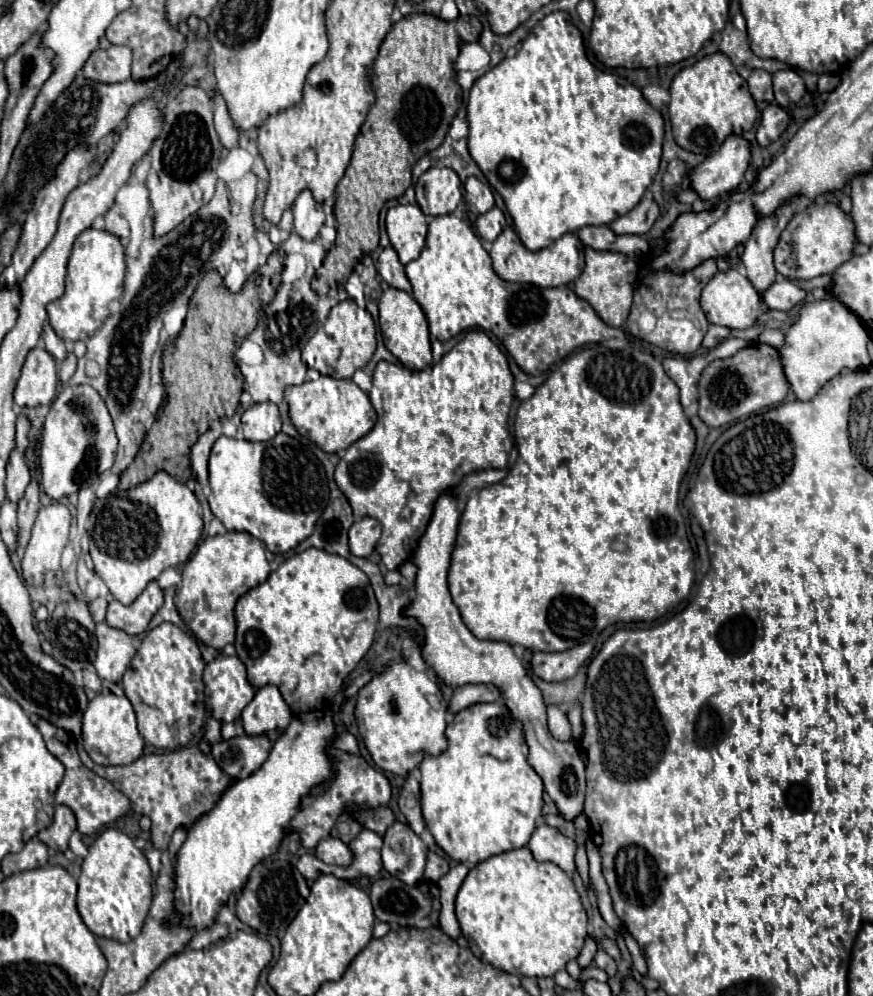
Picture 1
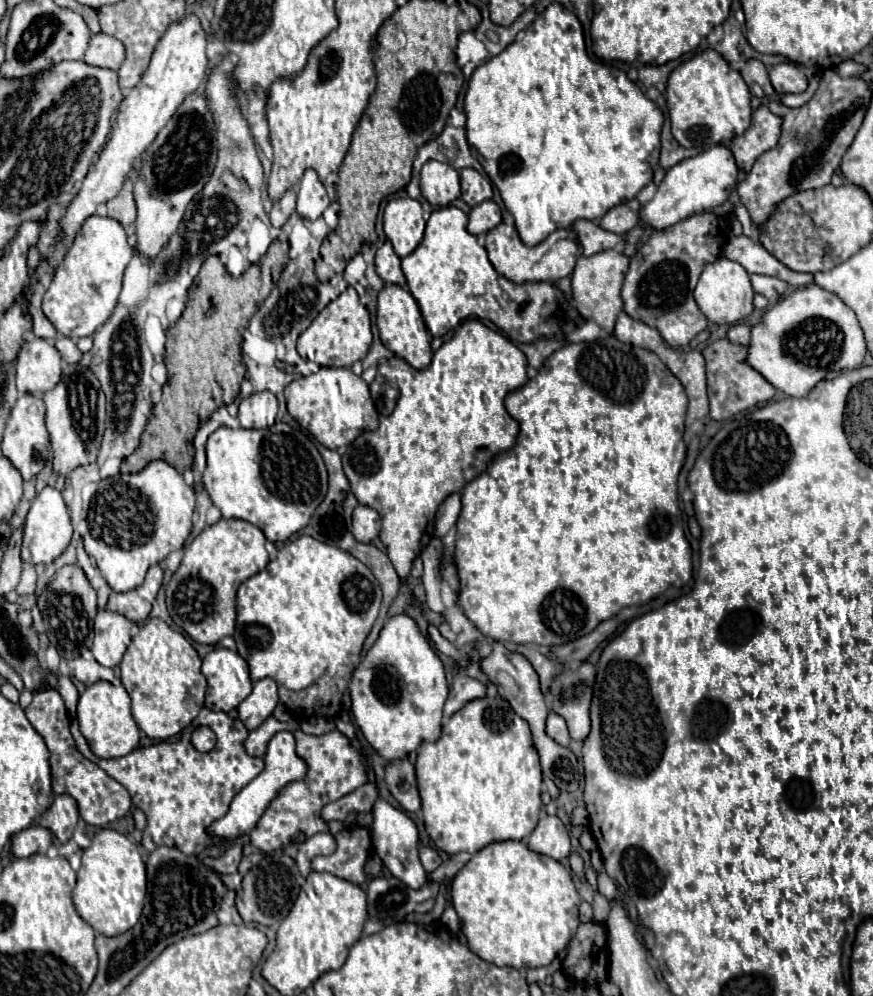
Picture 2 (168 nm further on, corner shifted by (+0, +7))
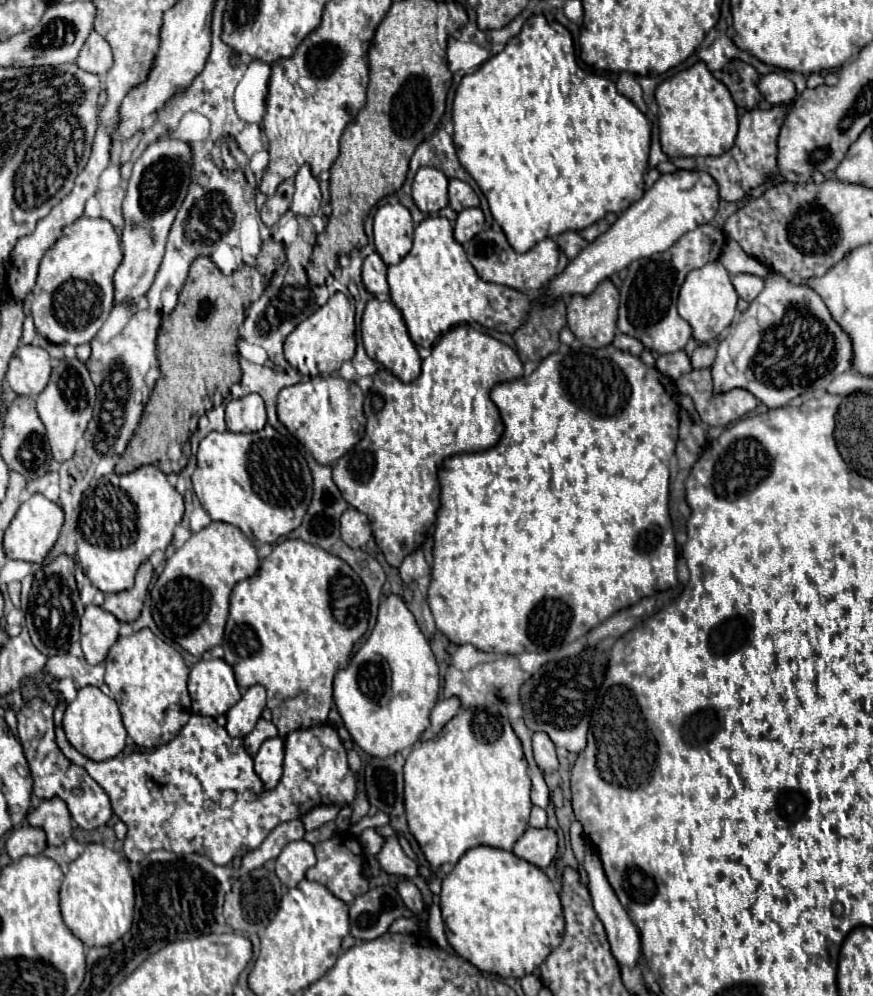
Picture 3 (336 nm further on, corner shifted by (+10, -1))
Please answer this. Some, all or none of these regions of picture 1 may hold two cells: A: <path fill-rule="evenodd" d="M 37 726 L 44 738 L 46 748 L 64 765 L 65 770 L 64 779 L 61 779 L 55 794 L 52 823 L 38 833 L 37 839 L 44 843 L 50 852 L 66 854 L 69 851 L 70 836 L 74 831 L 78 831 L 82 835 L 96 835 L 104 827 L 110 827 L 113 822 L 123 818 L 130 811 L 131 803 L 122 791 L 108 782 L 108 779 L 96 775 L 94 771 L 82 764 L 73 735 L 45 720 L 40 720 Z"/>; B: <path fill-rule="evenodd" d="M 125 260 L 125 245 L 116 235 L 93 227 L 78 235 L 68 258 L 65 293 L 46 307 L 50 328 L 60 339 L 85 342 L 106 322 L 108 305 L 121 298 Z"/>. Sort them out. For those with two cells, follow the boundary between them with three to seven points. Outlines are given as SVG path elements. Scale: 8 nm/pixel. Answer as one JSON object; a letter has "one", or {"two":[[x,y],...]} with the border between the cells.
{"A":{"two":[[55,804],[65,804],[69,808],[75,818],[77,830]]},"B":"one"}

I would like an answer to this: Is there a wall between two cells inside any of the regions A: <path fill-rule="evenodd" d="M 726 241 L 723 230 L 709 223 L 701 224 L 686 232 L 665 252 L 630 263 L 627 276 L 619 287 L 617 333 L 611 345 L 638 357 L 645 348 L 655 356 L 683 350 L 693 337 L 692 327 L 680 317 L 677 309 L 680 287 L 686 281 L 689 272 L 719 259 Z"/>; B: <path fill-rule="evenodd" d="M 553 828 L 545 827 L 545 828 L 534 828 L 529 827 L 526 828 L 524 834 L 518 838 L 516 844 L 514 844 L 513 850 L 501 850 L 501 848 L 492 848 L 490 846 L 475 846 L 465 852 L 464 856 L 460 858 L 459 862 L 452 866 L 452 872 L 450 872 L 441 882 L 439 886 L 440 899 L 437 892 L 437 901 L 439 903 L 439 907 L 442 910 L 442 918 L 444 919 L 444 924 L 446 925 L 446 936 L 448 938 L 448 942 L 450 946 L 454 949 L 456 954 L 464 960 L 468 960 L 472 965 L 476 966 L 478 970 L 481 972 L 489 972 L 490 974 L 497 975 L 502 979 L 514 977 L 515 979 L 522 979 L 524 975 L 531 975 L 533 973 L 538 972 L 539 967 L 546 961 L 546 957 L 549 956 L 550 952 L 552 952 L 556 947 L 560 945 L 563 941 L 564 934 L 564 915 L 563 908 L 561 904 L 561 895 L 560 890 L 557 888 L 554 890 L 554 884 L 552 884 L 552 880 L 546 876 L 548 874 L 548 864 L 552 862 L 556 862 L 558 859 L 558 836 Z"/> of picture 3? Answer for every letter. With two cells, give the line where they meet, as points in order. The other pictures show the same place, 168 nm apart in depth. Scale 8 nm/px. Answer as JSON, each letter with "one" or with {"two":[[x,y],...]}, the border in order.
{"A":{"two":[[617,331],[635,337],[645,347]]},"B":{"two":[[510,851],[528,861],[546,870]]}}

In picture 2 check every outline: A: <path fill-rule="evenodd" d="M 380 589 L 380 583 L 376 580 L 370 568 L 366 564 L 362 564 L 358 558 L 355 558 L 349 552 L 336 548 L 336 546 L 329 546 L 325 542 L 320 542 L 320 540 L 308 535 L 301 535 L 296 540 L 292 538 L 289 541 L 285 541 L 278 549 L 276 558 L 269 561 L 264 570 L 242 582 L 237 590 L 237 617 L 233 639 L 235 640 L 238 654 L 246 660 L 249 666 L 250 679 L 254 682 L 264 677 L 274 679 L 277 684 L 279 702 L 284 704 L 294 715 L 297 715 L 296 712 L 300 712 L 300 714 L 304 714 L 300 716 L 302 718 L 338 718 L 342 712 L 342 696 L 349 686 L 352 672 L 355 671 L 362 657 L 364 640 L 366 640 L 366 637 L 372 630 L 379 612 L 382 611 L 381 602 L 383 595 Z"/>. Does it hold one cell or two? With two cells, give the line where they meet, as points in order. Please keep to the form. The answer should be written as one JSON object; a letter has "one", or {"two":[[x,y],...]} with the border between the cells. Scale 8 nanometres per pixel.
{"A":"one"}

